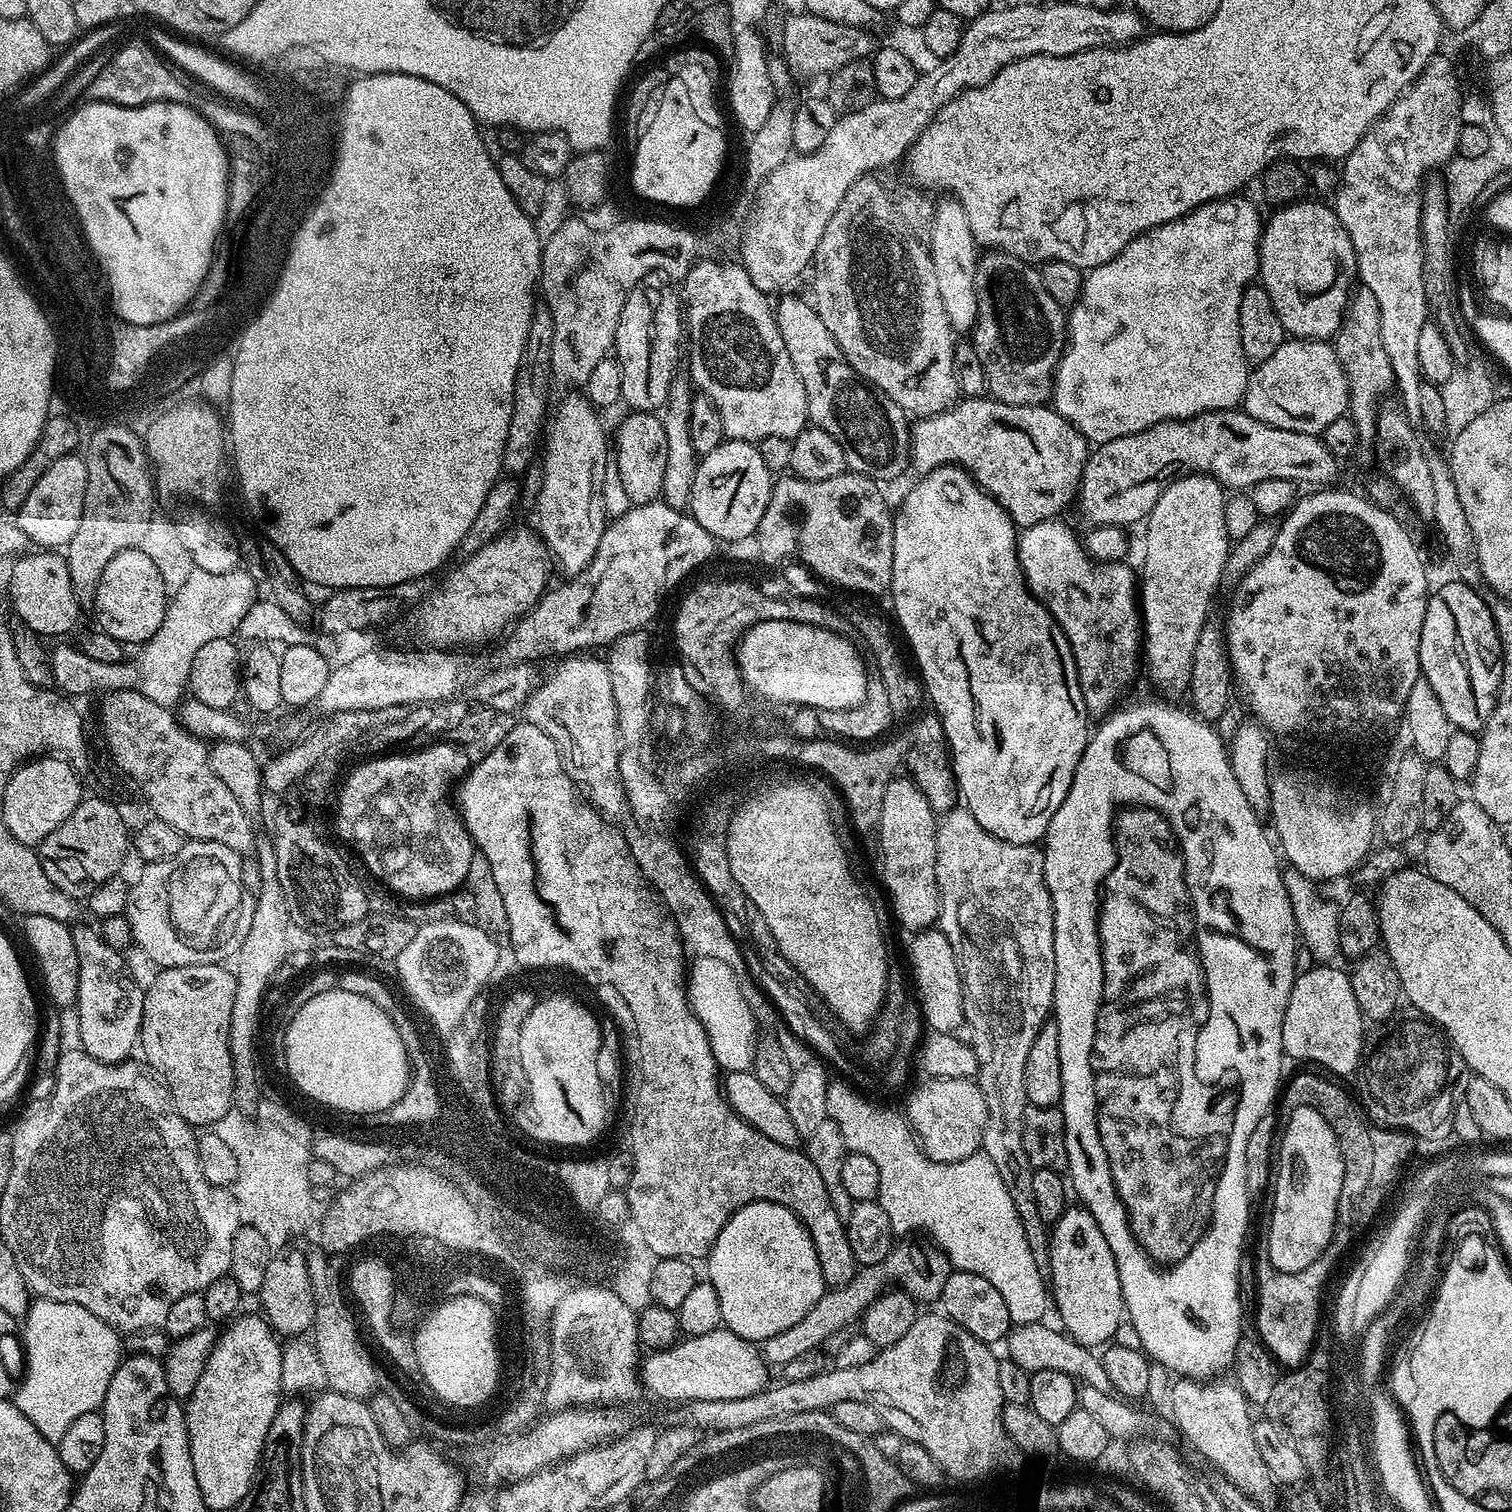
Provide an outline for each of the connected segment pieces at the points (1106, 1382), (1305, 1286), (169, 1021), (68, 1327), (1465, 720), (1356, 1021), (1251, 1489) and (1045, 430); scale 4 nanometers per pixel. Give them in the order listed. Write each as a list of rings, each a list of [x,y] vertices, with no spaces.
[[[1044,1322],[1015,1325],[1006,1338],[1009,1359],[1018,1362],[1030,1374],[1042,1369],[1058,1370],[1083,1385],[1089,1384],[1103,1394],[1116,1396],[1113,1383],[1106,1375],[1103,1359],[1093,1349],[1081,1346],[1067,1333],[1046,1325]]]
[[[1334,1238],[1326,1246],[1326,1250],[1306,1270],[1301,1272],[1279,1272],[1267,1260],[1256,1262],[1257,1296],[1254,1305],[1256,1317],[1254,1323],[1261,1342],[1278,1365],[1285,1369],[1295,1368],[1295,1362],[1304,1356],[1305,1348],[1312,1339],[1313,1325],[1316,1321],[1316,1301],[1318,1296],[1326,1292],[1324,1283],[1336,1264],[1336,1259],[1343,1254],[1346,1244]]]
[[[195,964],[194,966],[178,966],[177,968],[165,968],[160,970],[154,978],[152,985],[145,987],[144,1005],[142,1006],[142,1016],[140,1024],[140,1032],[138,1039],[139,1051],[144,1051],[142,1057],[143,1063],[162,1081],[165,1088],[168,1089],[170,1098],[174,1102],[174,1106],[178,1110],[178,1114],[182,1114],[182,1118],[186,1118],[186,1122],[195,1126],[197,1129],[204,1130],[209,1126],[216,1126],[228,1112],[233,1111],[233,1093],[234,1093],[234,1077],[232,1073],[231,1050],[228,1047],[228,1035],[231,1028],[231,1011],[234,1005],[234,994],[236,984],[236,974],[231,967],[219,964]]]
[[[43,1298],[31,1301],[28,1315],[22,1320],[22,1343],[26,1367],[15,1389],[14,1402],[18,1410],[26,1418],[30,1418],[30,1422],[34,1424],[38,1434],[42,1434],[42,1438],[58,1442],[62,1434],[70,1430],[70,1422],[74,1422],[74,1418],[82,1418],[82,1414],[95,1412],[103,1405],[106,1390],[110,1390],[110,1378],[114,1378],[114,1370],[118,1370],[122,1359],[120,1340],[122,1340],[121,1333],[115,1328],[106,1326],[102,1318],[94,1318],[90,1310],[82,1310],[82,1306]]]
[[[1452,578],[1449,584],[1442,585],[1437,592],[1435,589],[1429,595],[1426,618],[1422,622],[1420,671],[1423,679],[1434,686],[1434,694],[1438,694],[1438,702],[1442,702],[1442,710],[1446,710],[1446,718],[1453,729],[1479,733],[1496,705],[1504,661],[1492,612],[1488,609],[1485,597],[1480,597],[1476,591],[1473,585],[1465,584],[1459,578]]]
[[[1312,966],[1309,972],[1301,971],[1296,977],[1292,993],[1286,1006],[1286,1014],[1282,1022],[1282,1042],[1285,1053],[1291,1054],[1295,1050],[1296,1044],[1300,1047],[1300,1052],[1308,1060],[1313,1060],[1316,1064],[1321,1064],[1324,1068],[1329,1068],[1332,1072],[1344,1076],[1347,1072],[1355,1073],[1360,1067],[1366,1033],[1364,1024],[1366,1017],[1361,1012],[1358,1002],[1354,998],[1352,982],[1347,971],[1339,972],[1336,966]]]
[[[1180,1378],[1171,1385],[1170,1395],[1172,1398],[1171,1419],[1176,1419],[1176,1424],[1180,1427],[1185,1438],[1205,1456],[1212,1460],[1212,1464],[1237,1488],[1240,1492],[1245,1492],[1249,1501],[1255,1502],[1261,1506],[1267,1506],[1272,1500],[1272,1488],[1274,1481],[1270,1470],[1266,1468],[1266,1462],[1262,1462],[1262,1454],[1258,1446],[1254,1446],[1254,1436],[1252,1426],[1254,1416],[1248,1413],[1250,1403],[1244,1396],[1242,1389],[1235,1383],[1216,1384],[1220,1382],[1205,1382],[1202,1380],[1190,1380]]]
[[[964,398],[959,402],[947,408],[942,414],[934,414],[917,419],[910,428],[910,468],[916,474],[925,472],[933,472],[935,468],[940,468],[944,464],[954,464],[965,468],[972,476],[973,480],[980,485],[984,491],[989,492],[995,500],[1003,506],[1008,512],[1012,523],[1017,529],[1023,530],[1034,526],[1043,520],[1050,520],[1061,515],[1060,511],[1067,506],[1068,503],[1073,503],[1074,497],[1080,491],[1080,479],[1084,473],[1084,467],[1090,455],[1089,441],[1084,439],[1084,436],[1078,429],[1073,426],[1066,418],[1062,418],[1056,413],[1056,409],[1043,404],[1027,404],[1026,406],[1014,406],[1013,404],[1002,404],[998,400],[991,398]]]

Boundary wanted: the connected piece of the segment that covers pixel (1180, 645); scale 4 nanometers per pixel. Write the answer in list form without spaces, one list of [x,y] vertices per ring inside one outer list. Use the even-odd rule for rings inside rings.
[[[1192,473],[1189,476],[1182,476],[1163,491],[1158,498],[1158,502],[1151,509],[1146,517],[1144,527],[1146,534],[1144,536],[1144,562],[1142,564],[1142,574],[1140,573],[1140,613],[1142,621],[1142,652],[1144,659],[1148,662],[1148,672],[1151,678],[1156,682],[1162,682],[1163,686],[1172,690],[1187,689],[1191,683],[1193,670],[1194,648],[1198,644],[1198,636],[1201,633],[1202,626],[1209,619],[1208,612],[1216,590],[1221,587],[1221,574],[1225,568],[1226,558],[1232,545],[1232,536],[1228,534],[1228,518],[1226,516],[1226,490],[1224,486],[1217,482],[1212,476],[1204,473]]]

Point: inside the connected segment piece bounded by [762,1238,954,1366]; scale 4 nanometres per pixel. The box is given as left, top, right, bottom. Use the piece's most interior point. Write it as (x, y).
(920, 1270)

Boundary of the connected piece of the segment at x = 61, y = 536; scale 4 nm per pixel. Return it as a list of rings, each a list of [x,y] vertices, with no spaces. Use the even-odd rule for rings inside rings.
[[[73,454],[58,458],[34,482],[34,490],[30,490],[26,502],[15,513],[14,519],[22,534],[36,546],[44,550],[60,550],[78,534],[78,522],[82,522],[82,506],[86,498],[86,466],[84,465],[84,456]]]

